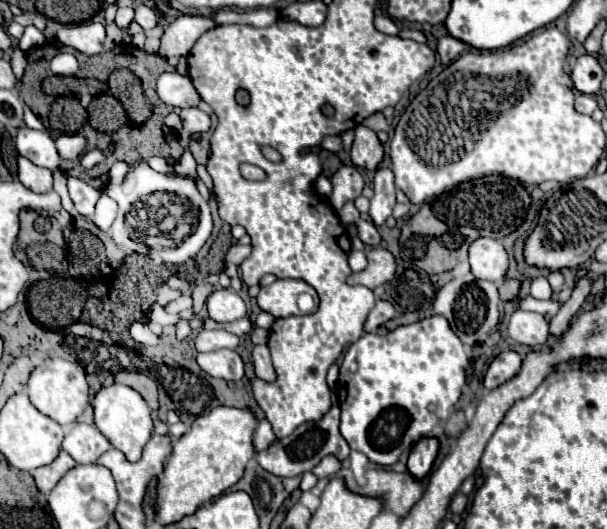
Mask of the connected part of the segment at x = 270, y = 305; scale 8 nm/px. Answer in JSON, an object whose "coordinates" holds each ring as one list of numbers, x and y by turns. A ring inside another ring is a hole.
{"coordinates":[[275,280,271,286,261,288,257,302,261,310,273,314,275,318,287,318,301,314,297,308,297,296,303,292,311,294,317,302,317,292,305,280]]}

